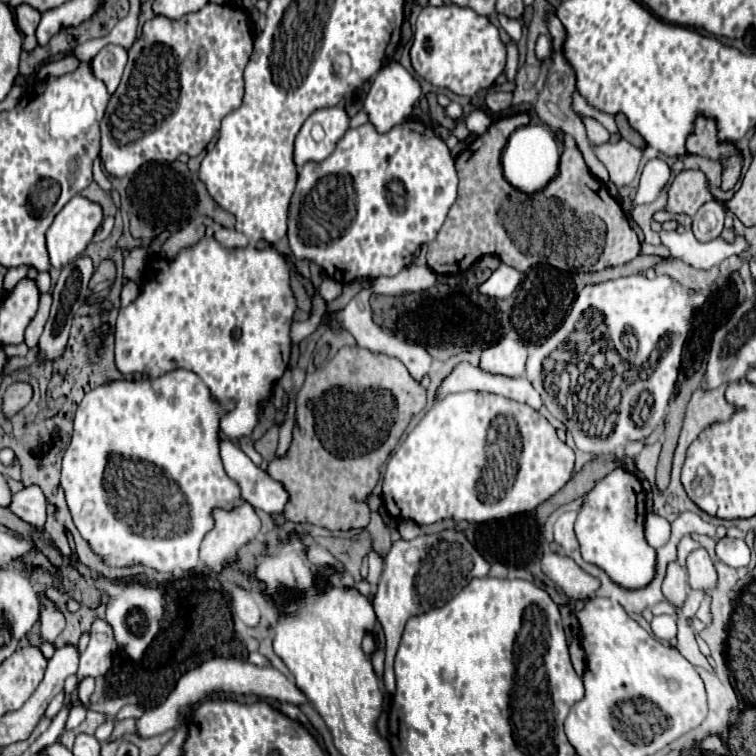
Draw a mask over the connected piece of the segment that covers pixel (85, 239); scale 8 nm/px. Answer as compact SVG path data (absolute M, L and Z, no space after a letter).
M75 195L53 219L51 227L47 229L45 233L45 245L47 245L47 253L49 253L49 261L55 269L61 269L63 265L75 261L89 245L93 233L99 229L103 221L103 213L101 213L101 207L97 203L91 203L87 201L85 197L81 195Z

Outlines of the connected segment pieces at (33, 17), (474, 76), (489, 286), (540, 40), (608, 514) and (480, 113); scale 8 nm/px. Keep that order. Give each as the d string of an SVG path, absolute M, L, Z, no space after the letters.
M25 3L15 7L15 19L17 19L17 25L21 29L21 33L25 35L23 39L23 49L33 49L37 45L37 39L35 39L35 29L39 25L39 19L41 19L41 13L35 11L35 7L27 7Z
M457 5L423 7L413 33L409 51L411 65L419 77L445 87L457 95L473 97L481 89L489 89L505 67L505 45L499 39L497 27L483 15Z
M501 263L499 269L493 271L493 275L483 285L479 285L479 291L483 295L495 297L495 299L505 299L517 289L517 285L521 283L521 277L523 275L517 269L507 267L505 263Z
M539 35L537 37L537 47L535 47L535 55L539 61L547 61L551 55L551 39L549 35Z
M623 467L613 469L585 497L579 511L575 533L581 555L587 563L601 567L613 583L623 589L643 589L655 577L655 549L647 545L643 535L645 523L645 491L641 481Z
M475 109L475 111L471 111L471 113L467 115L465 123L467 123L467 129L469 129L471 133L481 135L481 133L485 133L487 127L491 125L491 117L489 117L483 109Z

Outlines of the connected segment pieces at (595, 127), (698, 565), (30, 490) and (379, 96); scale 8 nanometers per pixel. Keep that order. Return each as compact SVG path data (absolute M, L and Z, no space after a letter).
M583 117L583 123L587 127L587 135L589 135L589 141L593 143L593 147L603 145L603 143L609 141L609 131L599 121L593 121L589 117Z
M697 549L687 557L687 575L693 589L713 589L717 583L717 573L713 561L705 549Z
M37 485L25 487L23 491L13 495L11 507L9 507L19 519L23 519L25 523L37 527L37 529L45 529L45 519L47 519L47 503L45 503L45 495Z
M391 60L383 65L380 71L372 79L372 85L365 97L365 113L369 117L369 123L379 131L387 133L395 125L403 123L411 117L415 101L421 97L421 87L413 76L400 63Z

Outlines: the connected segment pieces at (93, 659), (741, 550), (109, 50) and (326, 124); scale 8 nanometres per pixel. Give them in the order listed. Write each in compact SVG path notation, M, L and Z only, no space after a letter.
M95 621L91 629L91 641L87 649L81 653L77 681L81 683L85 677L99 677L111 669L111 657L117 651L117 643L113 639L111 627L105 621Z
M725 537L725 539L717 541L717 549L715 551L717 551L717 557L723 563L727 563L729 567L735 567L735 569L745 567L751 561L751 551L749 551L749 547L747 547L747 543L743 539Z
M105 45L91 61L95 77L107 85L109 93L115 93L115 89L119 87L125 63L127 63L127 49L119 45Z
M341 105L317 109L311 113L295 139L295 165L301 169L309 161L321 163L327 159L347 129L349 117Z

